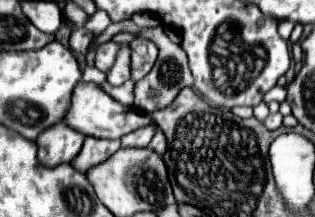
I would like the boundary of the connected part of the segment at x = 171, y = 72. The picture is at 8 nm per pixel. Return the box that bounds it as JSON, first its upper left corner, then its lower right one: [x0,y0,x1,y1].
[98,21,194,115]

